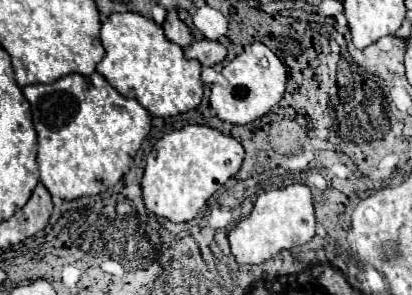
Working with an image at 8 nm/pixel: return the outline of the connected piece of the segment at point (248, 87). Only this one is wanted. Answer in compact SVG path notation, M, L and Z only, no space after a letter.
M253 43L243 49L241 55L237 55L229 65L223 67L221 75L225 77L223 83L213 83L211 87L211 109L221 121L233 123L233 125L247 125L265 113L271 111L273 105L279 103L279 99L285 93L287 83L287 69L279 61L279 57L267 49L263 43Z

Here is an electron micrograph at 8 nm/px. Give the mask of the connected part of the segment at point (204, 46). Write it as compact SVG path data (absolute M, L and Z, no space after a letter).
M193 41L187 49L185 49L185 57L187 59L195 59L199 61L203 67L211 67L217 65L225 59L227 49L219 43L219 41Z

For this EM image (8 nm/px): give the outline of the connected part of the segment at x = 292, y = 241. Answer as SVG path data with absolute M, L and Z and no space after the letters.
M295 183L283 189L261 193L253 205L253 211L229 231L229 245L231 255L239 265L259 265L277 255L279 251L311 241L313 235L315 235L315 213L311 189Z

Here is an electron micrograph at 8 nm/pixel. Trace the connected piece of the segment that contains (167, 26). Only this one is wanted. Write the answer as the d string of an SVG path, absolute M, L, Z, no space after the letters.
M169 11L167 19L165 19L165 23L163 23L161 27L163 27L165 37L167 37L171 43L175 43L175 45L179 45L179 47L183 47L183 49L193 41L191 31L189 31L187 25L179 19L177 11Z

